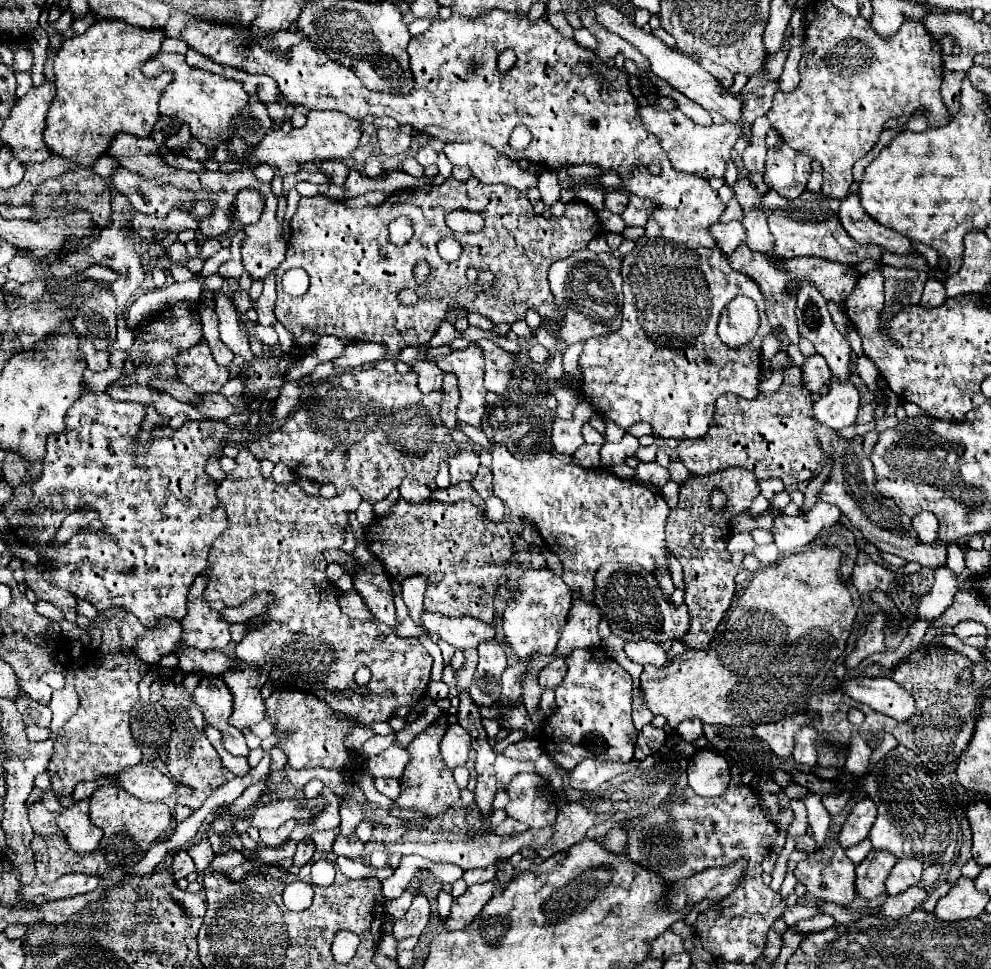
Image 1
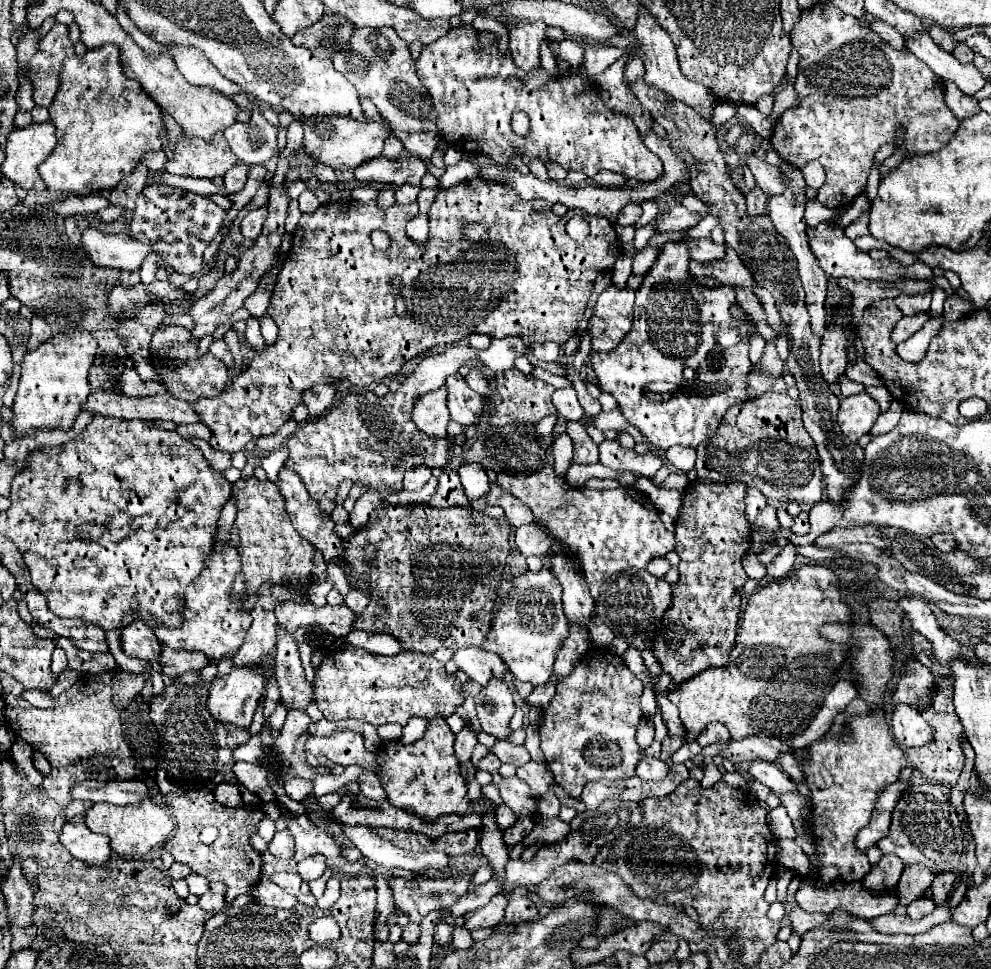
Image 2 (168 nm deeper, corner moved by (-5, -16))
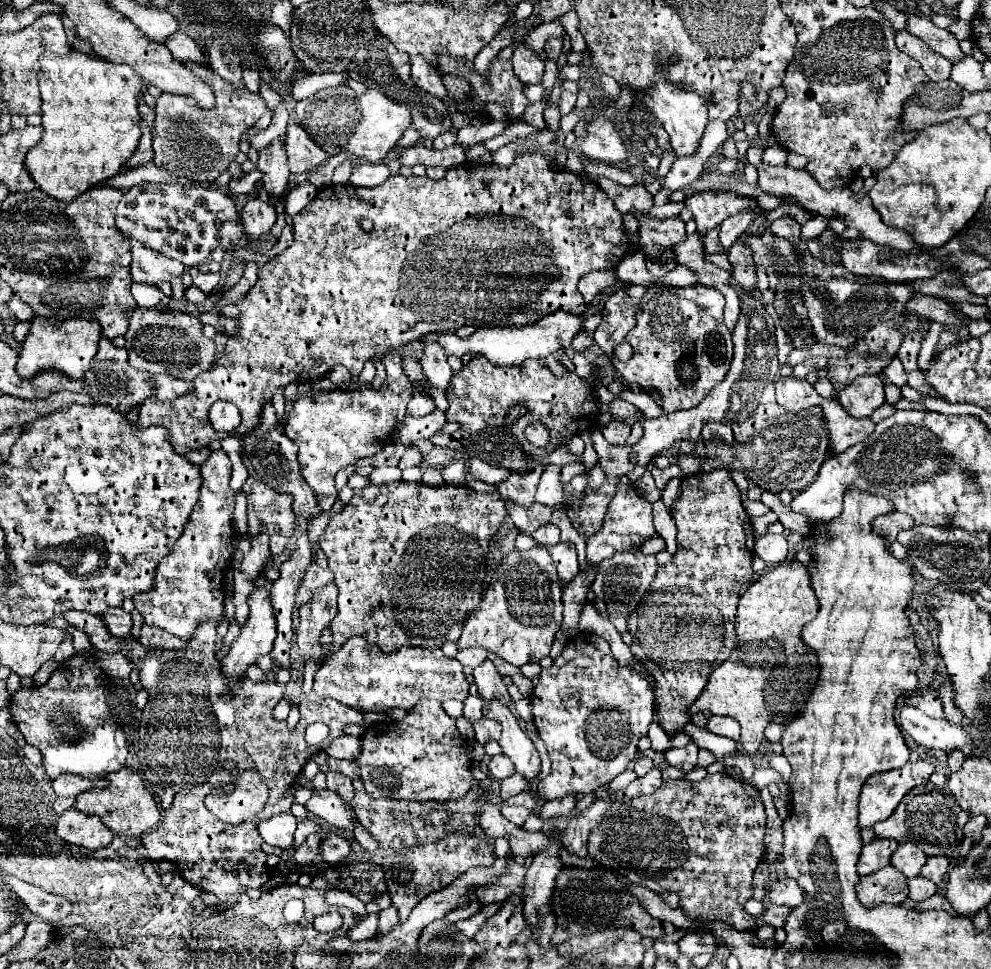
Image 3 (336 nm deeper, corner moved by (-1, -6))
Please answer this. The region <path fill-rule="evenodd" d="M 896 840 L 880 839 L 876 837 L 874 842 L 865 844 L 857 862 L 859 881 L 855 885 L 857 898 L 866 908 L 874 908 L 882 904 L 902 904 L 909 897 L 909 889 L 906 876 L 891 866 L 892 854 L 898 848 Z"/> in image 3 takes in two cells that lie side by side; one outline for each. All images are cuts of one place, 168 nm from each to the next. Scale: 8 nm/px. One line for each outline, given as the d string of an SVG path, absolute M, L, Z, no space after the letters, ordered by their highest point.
M876 837L874 842L865 844L857 862L857 872L859 877L873 874L883 867L891 866L892 854L898 848L896 840L880 839Z
M894 866L859 877L855 885L857 898L866 908L882 904L902 904L909 897L906 876Z

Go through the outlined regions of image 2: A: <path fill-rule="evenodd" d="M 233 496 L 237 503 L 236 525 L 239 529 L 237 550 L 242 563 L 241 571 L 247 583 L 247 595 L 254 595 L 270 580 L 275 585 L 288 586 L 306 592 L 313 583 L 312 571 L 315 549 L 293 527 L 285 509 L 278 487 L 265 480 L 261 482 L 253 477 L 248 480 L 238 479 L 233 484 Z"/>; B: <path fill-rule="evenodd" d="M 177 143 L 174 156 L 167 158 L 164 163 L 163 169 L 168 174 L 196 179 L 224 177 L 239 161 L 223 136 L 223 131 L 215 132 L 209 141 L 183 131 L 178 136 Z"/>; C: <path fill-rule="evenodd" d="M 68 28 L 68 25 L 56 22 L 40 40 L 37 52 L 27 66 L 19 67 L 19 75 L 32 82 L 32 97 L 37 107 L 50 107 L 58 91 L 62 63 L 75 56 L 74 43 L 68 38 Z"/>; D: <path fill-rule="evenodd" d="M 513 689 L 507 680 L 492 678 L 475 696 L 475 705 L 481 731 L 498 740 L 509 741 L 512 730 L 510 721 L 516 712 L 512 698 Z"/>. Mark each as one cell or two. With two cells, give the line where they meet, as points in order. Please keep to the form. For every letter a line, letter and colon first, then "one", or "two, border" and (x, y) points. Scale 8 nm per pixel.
A: one
B: one
C: one
D: one

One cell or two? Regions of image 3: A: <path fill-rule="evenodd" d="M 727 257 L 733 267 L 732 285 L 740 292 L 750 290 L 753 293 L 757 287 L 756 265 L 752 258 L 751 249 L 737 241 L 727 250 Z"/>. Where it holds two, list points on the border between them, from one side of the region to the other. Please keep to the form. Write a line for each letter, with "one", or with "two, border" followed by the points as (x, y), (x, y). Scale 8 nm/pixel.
A: one

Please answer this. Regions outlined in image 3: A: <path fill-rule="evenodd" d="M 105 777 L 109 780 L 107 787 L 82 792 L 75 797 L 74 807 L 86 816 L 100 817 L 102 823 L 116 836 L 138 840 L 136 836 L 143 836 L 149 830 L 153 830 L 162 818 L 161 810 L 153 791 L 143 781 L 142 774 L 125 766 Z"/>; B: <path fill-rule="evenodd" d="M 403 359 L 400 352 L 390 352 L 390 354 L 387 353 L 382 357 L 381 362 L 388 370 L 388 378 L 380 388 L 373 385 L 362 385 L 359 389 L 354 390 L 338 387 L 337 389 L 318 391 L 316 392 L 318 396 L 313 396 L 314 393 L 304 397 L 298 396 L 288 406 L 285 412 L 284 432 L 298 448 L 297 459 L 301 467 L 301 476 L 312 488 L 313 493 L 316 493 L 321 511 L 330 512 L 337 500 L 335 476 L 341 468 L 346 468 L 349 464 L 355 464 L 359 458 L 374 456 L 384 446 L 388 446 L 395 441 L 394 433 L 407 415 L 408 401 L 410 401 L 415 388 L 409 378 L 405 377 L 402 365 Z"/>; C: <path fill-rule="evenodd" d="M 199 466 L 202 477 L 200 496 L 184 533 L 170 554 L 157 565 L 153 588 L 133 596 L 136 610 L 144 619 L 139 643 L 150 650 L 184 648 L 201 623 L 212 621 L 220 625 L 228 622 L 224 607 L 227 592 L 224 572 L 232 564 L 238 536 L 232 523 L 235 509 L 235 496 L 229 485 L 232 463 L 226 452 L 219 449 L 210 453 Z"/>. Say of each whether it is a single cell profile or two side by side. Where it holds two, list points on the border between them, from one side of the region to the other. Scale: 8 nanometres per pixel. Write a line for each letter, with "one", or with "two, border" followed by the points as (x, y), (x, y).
A: one
B: one
C: two, border (144, 623), (165, 629), (186, 641)

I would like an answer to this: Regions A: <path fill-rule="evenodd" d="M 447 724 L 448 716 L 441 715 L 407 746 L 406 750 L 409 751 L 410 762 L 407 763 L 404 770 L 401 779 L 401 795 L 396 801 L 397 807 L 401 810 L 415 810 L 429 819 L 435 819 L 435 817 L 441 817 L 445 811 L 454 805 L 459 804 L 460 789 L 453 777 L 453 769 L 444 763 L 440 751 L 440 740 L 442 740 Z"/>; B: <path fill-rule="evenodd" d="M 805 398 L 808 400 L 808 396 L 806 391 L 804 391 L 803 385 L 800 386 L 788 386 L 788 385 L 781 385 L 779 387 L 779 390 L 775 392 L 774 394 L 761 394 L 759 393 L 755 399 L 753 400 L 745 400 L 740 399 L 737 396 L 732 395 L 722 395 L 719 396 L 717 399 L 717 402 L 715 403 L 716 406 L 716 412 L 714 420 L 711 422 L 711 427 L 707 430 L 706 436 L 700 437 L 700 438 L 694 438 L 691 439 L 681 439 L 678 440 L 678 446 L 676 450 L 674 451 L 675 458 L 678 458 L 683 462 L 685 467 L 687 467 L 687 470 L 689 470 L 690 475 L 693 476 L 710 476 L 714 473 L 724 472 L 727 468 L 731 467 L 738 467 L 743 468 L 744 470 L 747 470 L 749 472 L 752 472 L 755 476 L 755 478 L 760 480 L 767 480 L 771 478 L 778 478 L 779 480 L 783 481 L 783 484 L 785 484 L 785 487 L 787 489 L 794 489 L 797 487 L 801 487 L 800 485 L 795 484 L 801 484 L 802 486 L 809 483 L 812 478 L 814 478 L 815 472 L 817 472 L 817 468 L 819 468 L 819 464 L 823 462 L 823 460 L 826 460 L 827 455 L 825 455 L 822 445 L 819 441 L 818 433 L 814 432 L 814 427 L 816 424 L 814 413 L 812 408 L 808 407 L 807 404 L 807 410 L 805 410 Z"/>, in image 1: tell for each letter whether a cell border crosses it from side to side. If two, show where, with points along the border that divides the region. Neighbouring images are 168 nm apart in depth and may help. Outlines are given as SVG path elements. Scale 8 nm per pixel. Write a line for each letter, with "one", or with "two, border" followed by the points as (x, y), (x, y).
A: one
B: one

